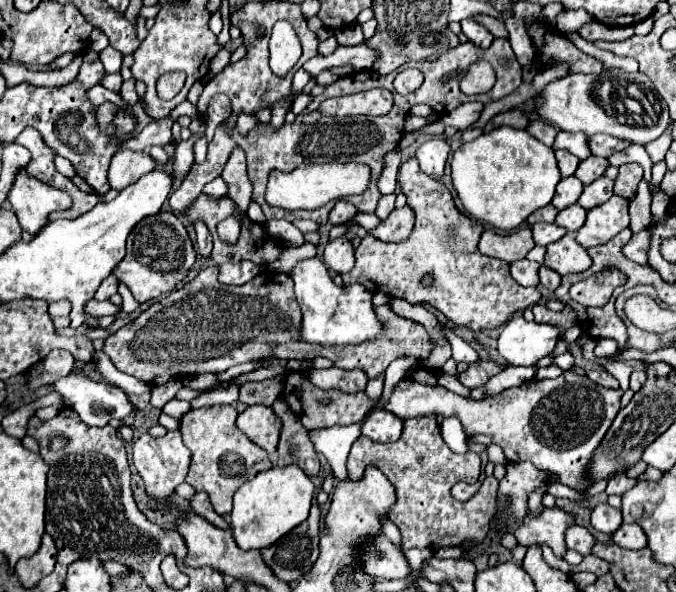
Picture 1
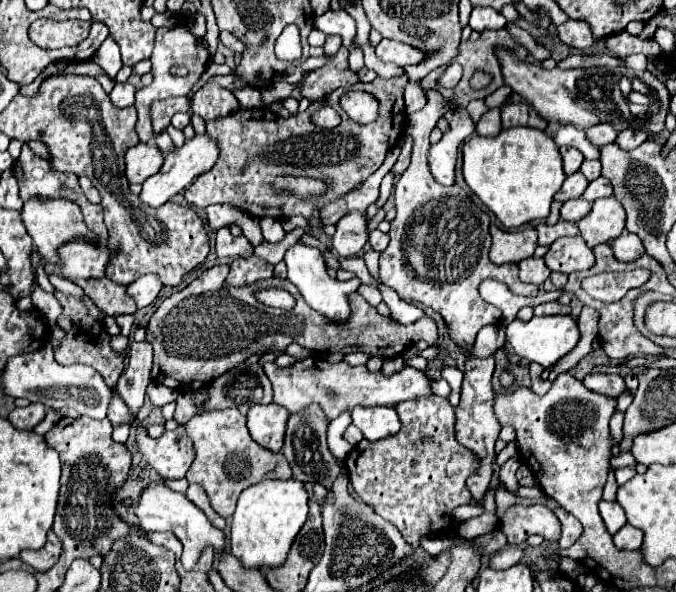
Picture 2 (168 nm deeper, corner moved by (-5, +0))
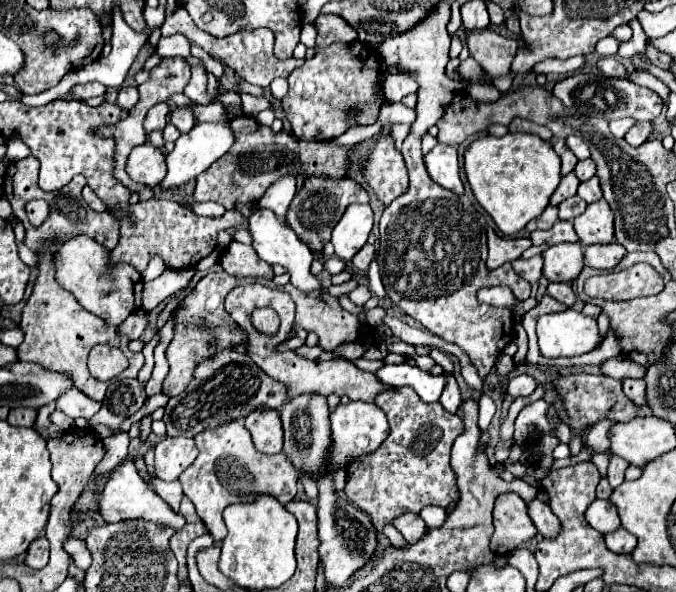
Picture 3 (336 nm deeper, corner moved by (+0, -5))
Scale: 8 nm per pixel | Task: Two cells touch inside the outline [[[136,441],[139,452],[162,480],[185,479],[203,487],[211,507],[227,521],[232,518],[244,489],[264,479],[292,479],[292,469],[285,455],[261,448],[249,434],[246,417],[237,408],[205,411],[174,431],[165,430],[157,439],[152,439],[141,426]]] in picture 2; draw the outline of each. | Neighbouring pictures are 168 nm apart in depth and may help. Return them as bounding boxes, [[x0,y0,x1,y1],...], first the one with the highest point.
[[184,408,292,521],[136,426,196,480]]

